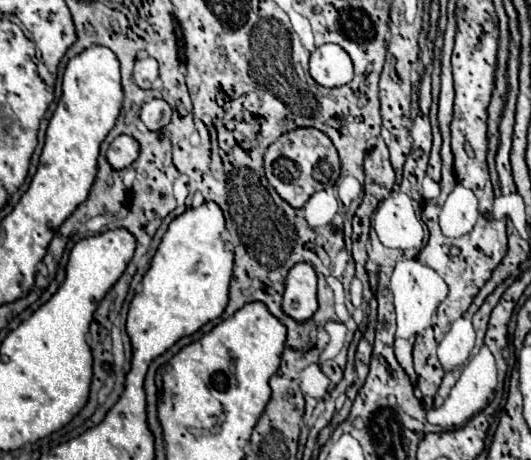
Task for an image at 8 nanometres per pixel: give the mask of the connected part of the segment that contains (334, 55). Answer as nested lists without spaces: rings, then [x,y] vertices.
[[[323,44],[311,52],[309,74],[317,84],[325,88],[337,88],[353,80],[353,64],[341,46]]]

